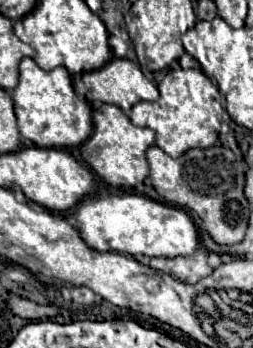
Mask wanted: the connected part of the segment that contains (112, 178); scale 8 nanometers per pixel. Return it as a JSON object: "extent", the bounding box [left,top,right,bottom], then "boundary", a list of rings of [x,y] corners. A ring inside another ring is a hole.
{"extent":[80,103,154,189],"boundary":[[[106,103],[94,111],[92,121],[94,121],[94,133],[80,149],[84,161],[94,169],[98,177],[102,177],[112,187],[132,189],[138,183],[142,183],[148,177],[146,149],[154,145],[154,131],[132,125],[120,107]]]}

